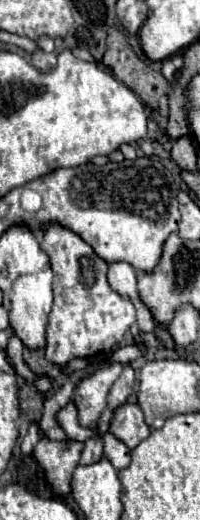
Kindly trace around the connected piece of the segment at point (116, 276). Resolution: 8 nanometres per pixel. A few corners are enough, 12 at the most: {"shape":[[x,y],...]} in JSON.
{"shape":[[129,263],[109,265],[109,285],[137,299],[137,277]]}

